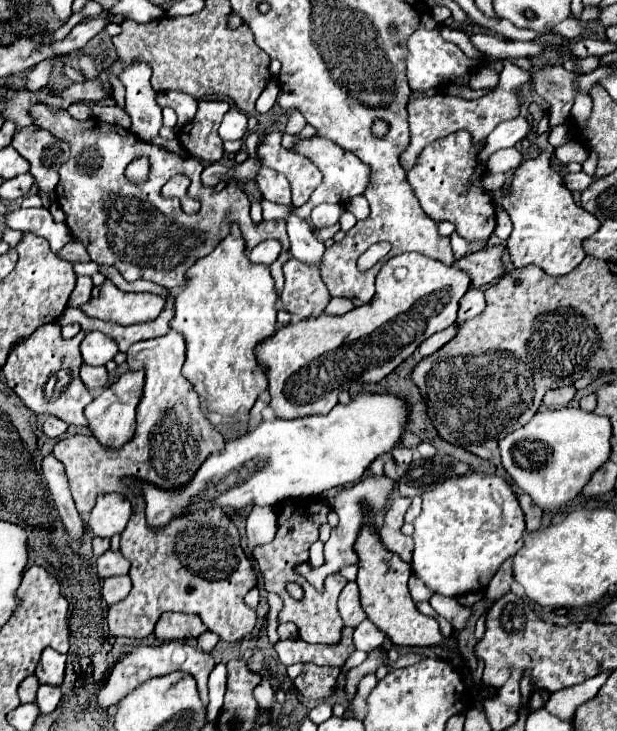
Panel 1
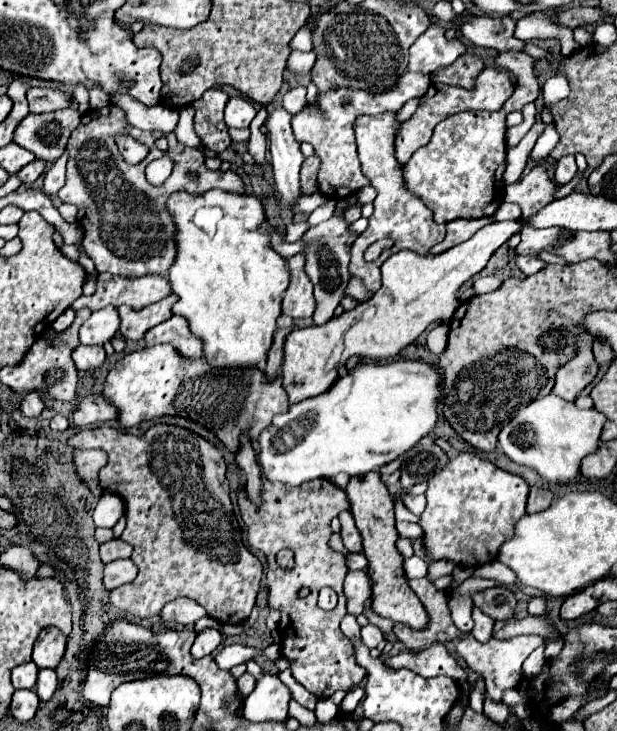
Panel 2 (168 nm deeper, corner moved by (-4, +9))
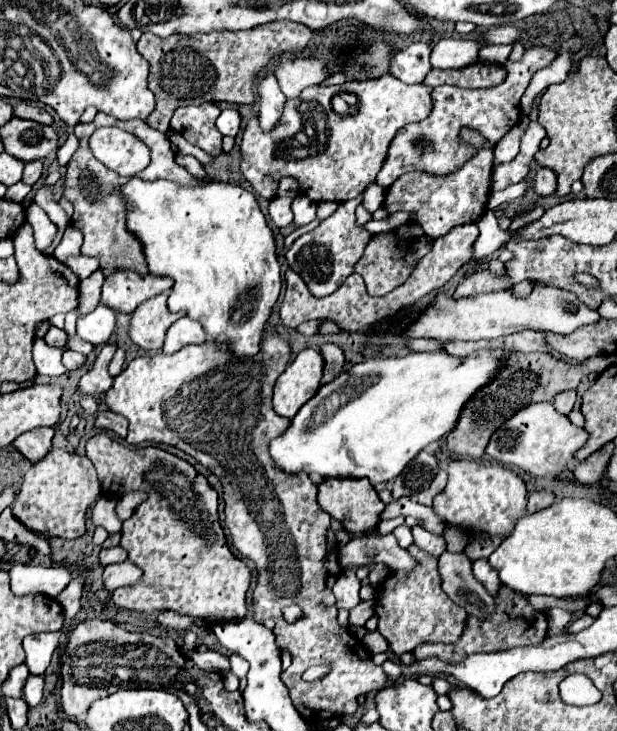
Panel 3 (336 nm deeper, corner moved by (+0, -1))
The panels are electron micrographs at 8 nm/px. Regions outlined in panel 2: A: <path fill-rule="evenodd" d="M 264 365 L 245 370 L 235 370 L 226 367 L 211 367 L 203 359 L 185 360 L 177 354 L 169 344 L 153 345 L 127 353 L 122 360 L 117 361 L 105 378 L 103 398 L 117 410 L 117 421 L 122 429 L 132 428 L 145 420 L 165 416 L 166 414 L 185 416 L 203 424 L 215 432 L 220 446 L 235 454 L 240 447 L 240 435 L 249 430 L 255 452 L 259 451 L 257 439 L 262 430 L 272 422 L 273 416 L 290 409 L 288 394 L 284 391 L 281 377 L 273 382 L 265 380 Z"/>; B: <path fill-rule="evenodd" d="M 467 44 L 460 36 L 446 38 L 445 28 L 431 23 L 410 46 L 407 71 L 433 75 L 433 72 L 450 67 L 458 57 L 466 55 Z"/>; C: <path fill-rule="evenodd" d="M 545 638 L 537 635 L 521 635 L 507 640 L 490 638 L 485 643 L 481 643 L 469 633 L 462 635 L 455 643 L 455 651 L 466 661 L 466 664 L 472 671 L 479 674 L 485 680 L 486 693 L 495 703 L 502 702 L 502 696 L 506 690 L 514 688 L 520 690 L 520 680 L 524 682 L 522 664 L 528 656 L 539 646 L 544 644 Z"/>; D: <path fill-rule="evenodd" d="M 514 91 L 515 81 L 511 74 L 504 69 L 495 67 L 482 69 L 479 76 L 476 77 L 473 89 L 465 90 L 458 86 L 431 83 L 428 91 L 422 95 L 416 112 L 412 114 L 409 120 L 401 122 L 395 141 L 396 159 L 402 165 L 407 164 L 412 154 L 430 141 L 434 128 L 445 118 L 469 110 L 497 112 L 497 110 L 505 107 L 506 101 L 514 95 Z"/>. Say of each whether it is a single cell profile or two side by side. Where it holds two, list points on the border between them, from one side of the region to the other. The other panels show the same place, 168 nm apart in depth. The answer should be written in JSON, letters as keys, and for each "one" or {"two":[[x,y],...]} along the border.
{"A":"one","B":"one","C":"one","D":"one"}

